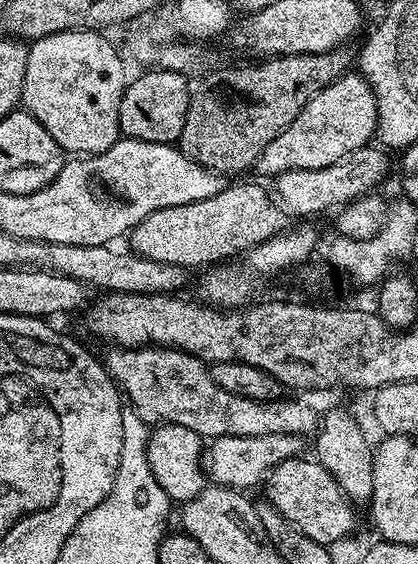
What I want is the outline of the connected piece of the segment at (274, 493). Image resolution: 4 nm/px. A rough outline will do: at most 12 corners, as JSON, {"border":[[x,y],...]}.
{"border":[[314,458],[281,461],[266,502],[313,541],[334,545],[356,508]]}

